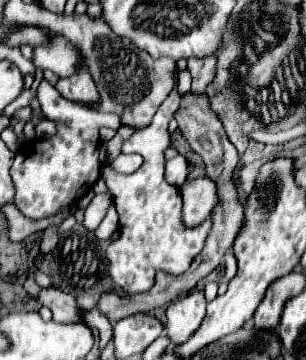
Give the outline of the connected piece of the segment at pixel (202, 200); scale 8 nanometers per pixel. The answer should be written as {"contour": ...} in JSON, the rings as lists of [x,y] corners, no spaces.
{"contour":[[[202,177],[190,182],[186,180],[180,189],[183,199],[183,222],[189,228],[198,226],[218,203],[216,184]]]}

